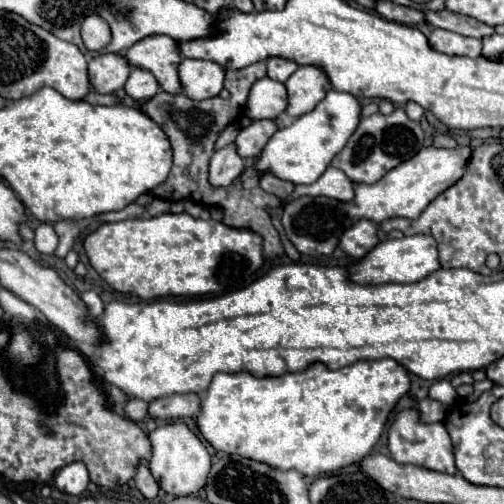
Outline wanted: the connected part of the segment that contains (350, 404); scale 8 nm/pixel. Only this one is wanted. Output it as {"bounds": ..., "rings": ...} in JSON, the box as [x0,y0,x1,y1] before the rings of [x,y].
{"bounds":[196,358,408,478],"rings":[[[392,358],[372,362],[360,360],[340,370],[328,370],[324,364],[312,364],[300,374],[288,372],[278,378],[256,378],[248,372],[216,374],[200,402],[202,412],[196,416],[196,426],[218,452],[258,460],[278,470],[294,468],[304,476],[318,478],[320,474],[362,462],[378,442],[386,416],[408,388],[408,372]]]}

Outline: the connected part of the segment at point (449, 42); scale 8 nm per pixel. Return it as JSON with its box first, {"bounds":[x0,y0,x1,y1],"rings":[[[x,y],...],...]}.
{"bounds":[430,28,482,58],"rings":[[[434,28],[430,34],[430,46],[438,52],[450,54],[450,56],[470,56],[476,58],[482,54],[482,40],[468,38],[456,32],[448,32],[442,28]]]}

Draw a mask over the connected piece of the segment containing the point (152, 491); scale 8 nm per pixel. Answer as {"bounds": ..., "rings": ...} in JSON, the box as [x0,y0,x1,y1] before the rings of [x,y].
{"bounds":[134,464,158,500],"rings":[[[146,464],[138,466],[138,472],[136,472],[134,482],[136,482],[138,490],[140,490],[148,500],[152,500],[152,498],[158,496],[158,484],[156,484],[156,480],[154,480],[154,476],[150,474],[150,470],[148,470]]]}

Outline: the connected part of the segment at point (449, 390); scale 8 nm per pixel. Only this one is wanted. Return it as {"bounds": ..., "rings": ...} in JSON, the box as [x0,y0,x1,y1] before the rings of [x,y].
{"bounds":[430,380,456,406],"rings":[[[438,380],[430,386],[430,398],[446,404],[446,406],[454,406],[456,402],[456,390],[452,388],[452,384],[448,380]]]}

